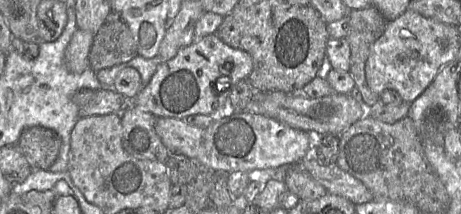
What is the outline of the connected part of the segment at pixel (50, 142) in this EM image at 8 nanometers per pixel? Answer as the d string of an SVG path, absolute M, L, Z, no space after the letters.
M33 126L21 132L16 147L33 168L49 170L58 157L61 139L50 129Z

